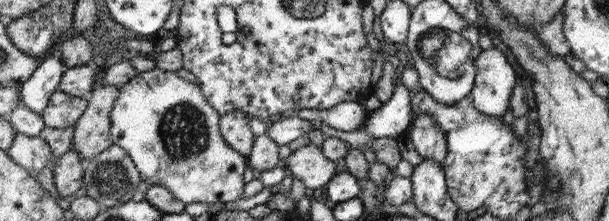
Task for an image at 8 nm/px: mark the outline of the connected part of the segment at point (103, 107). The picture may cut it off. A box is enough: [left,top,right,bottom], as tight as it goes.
[69,84,119,161]

